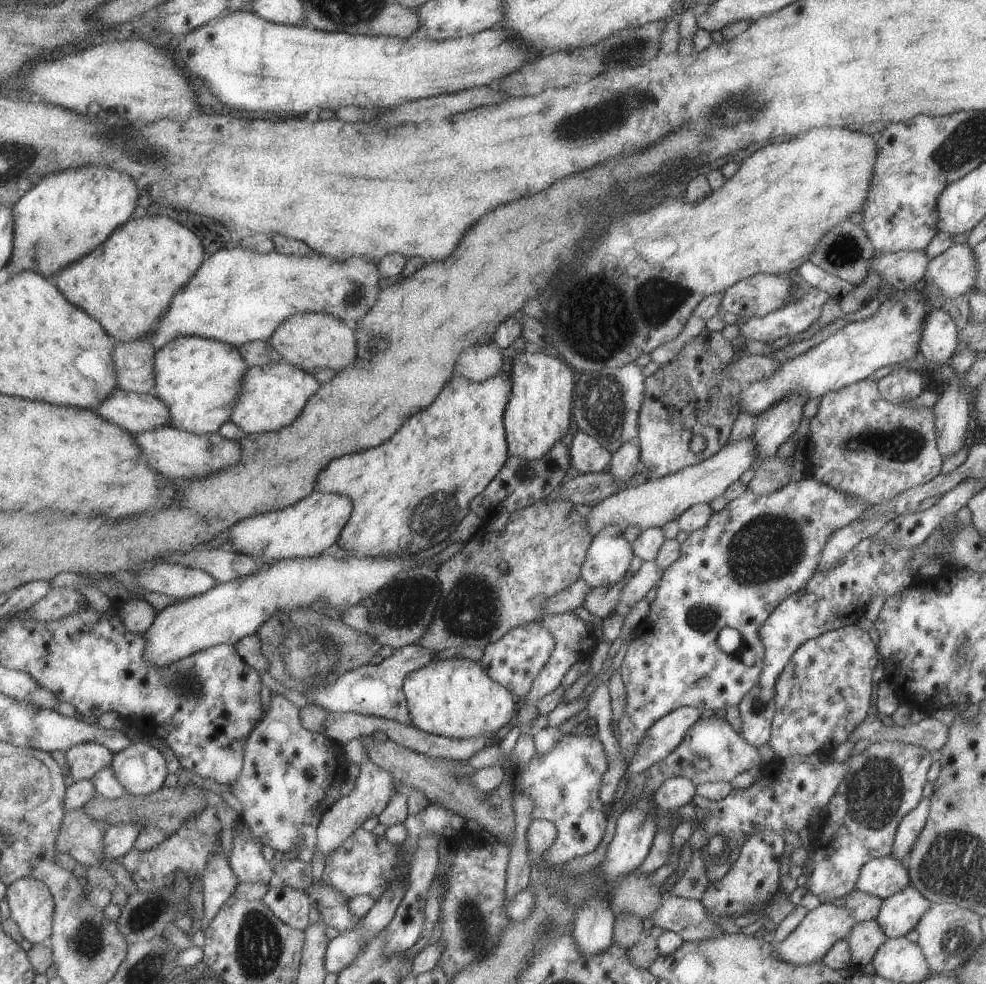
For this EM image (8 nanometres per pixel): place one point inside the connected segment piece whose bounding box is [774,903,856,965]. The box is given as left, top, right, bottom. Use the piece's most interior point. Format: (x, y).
(824, 925)

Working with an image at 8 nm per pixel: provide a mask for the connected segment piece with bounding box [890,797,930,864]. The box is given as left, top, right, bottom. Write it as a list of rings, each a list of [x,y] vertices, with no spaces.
[[[922,798],[913,810],[901,818],[897,825],[890,855],[901,860],[903,864],[905,864],[905,858],[907,858],[914,840],[925,824],[929,805],[929,798]]]

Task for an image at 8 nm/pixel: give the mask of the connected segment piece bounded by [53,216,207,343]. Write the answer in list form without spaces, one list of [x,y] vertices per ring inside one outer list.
[[[147,216],[121,226],[97,252],[93,252],[93,256],[87,255],[73,263],[53,280],[73,304],[85,308],[85,312],[98,320],[112,337],[124,343],[138,340],[152,342],[172,302],[204,266],[206,259],[203,242],[187,226],[173,218]]]

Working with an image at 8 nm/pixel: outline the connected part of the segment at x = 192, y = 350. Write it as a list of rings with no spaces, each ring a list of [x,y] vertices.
[[[186,335],[183,337],[176,338],[171,342],[168,342],[155,356],[155,376],[156,376],[156,384],[155,384],[155,394],[158,397],[161,397],[170,408],[172,412],[172,424],[171,426],[177,427],[178,429],[183,429],[189,432],[194,433],[219,433],[220,428],[229,421],[232,420],[232,414],[234,408],[236,407],[236,402],[240,399],[241,391],[244,390],[244,378],[248,370],[251,368],[249,363],[245,360],[245,357],[241,354],[241,351],[238,347],[229,344],[228,342],[223,342],[220,340]]]

